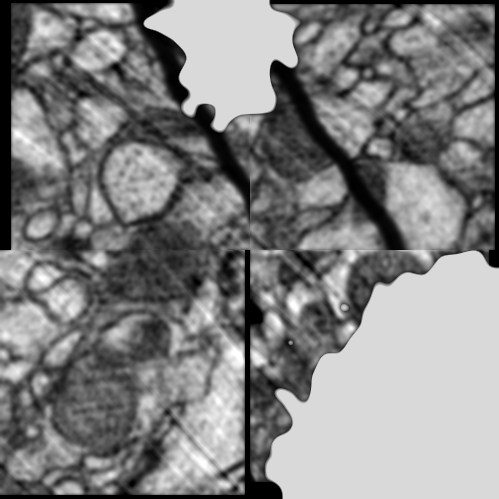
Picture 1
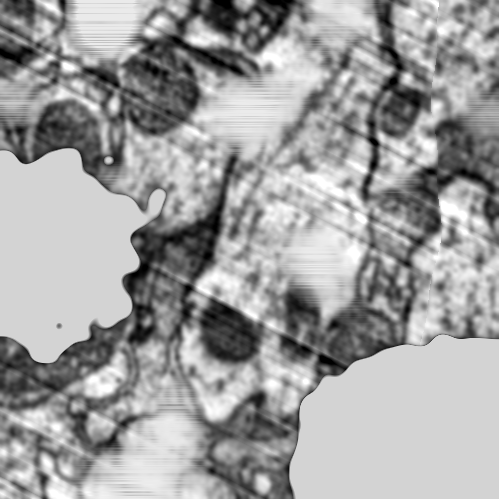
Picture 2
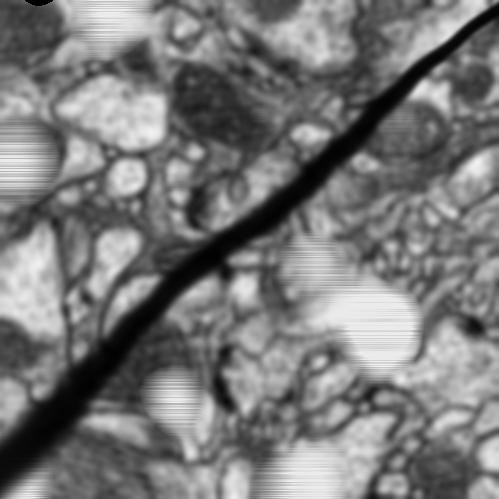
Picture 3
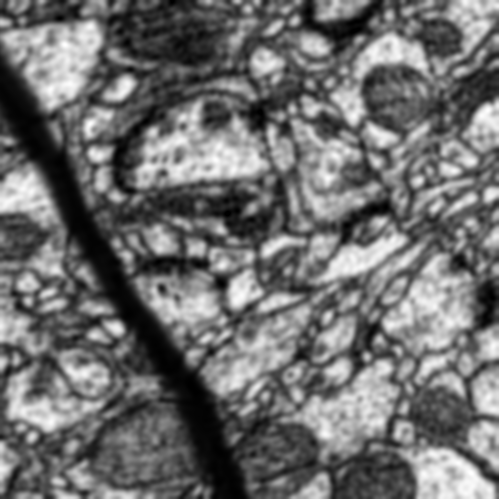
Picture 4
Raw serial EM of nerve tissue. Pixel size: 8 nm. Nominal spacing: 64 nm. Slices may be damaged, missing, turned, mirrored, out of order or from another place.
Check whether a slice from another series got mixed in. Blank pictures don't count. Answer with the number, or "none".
2

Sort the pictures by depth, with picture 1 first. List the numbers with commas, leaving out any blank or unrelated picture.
1, 3, 4

